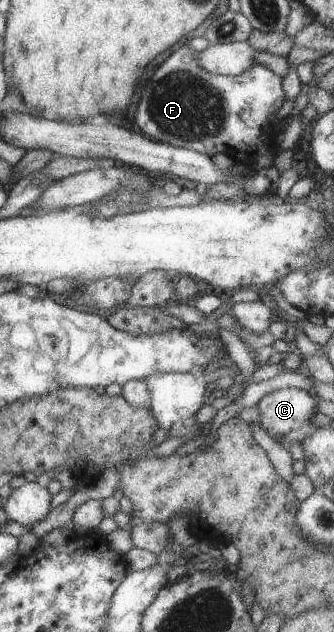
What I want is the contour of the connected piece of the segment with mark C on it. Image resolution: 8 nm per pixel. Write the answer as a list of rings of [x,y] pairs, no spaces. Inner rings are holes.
[[[295,387],[274,390],[272,393],[264,395],[257,404],[260,411],[259,422],[262,428],[277,442],[280,442],[283,437],[291,438],[292,443],[299,442],[302,446],[302,440],[305,441],[318,428],[310,421],[310,418],[317,412],[317,401],[318,397],[312,391],[308,392]]]

